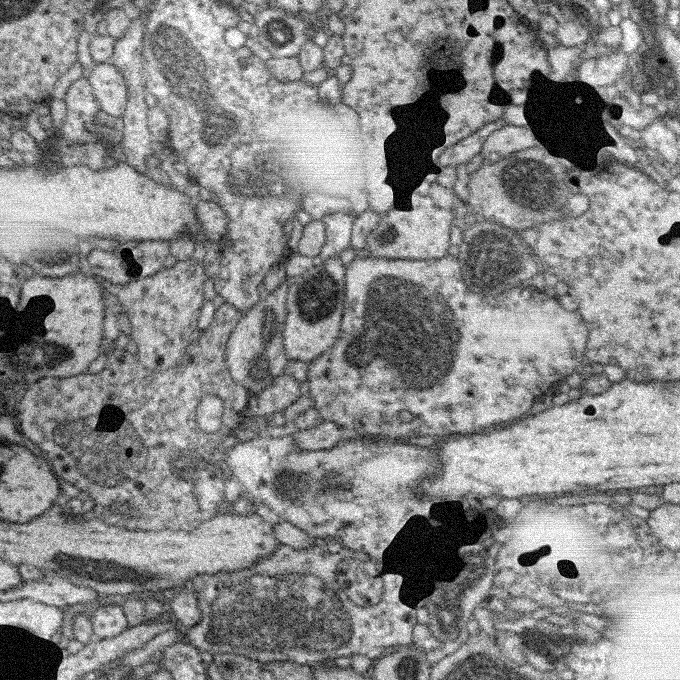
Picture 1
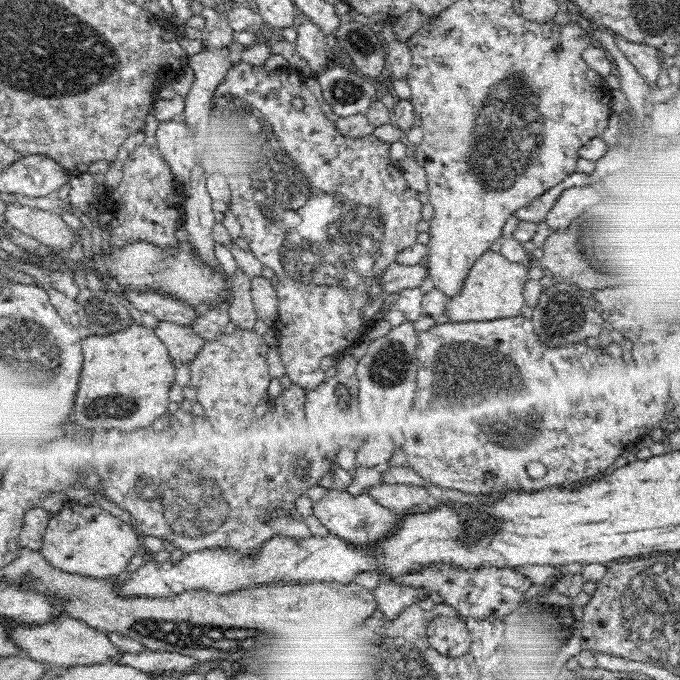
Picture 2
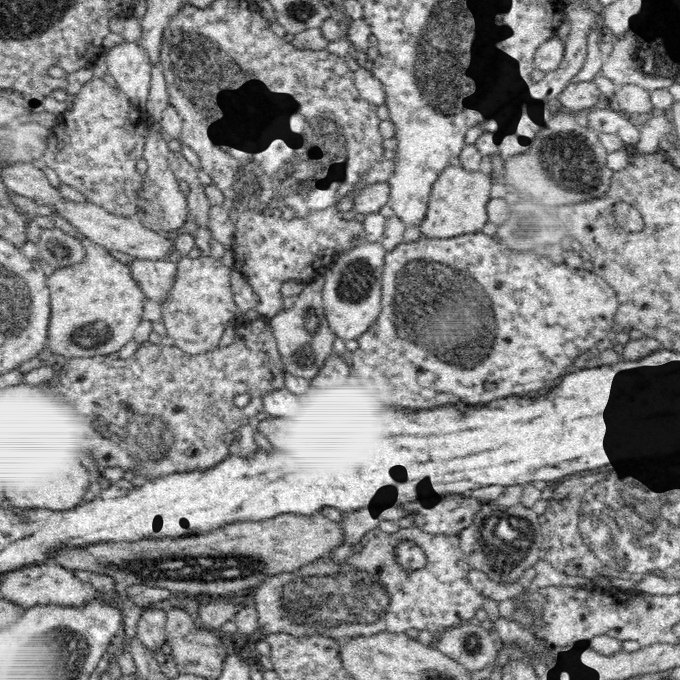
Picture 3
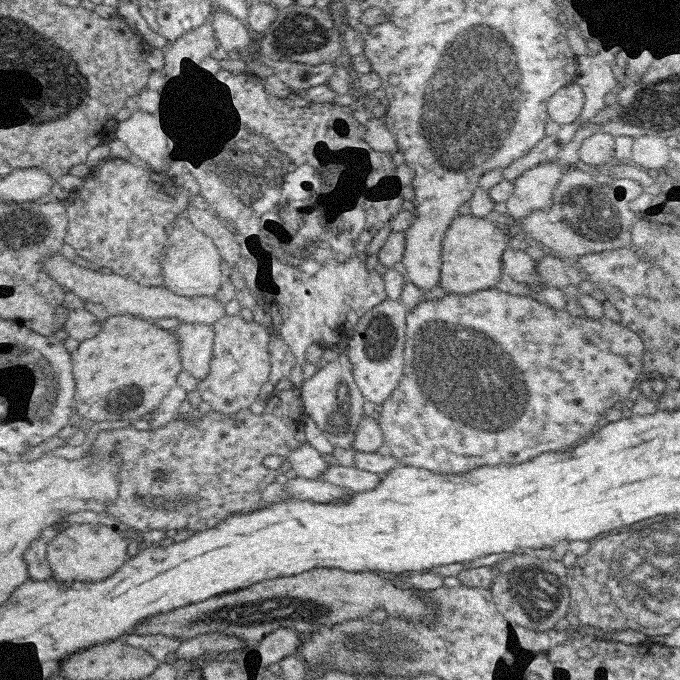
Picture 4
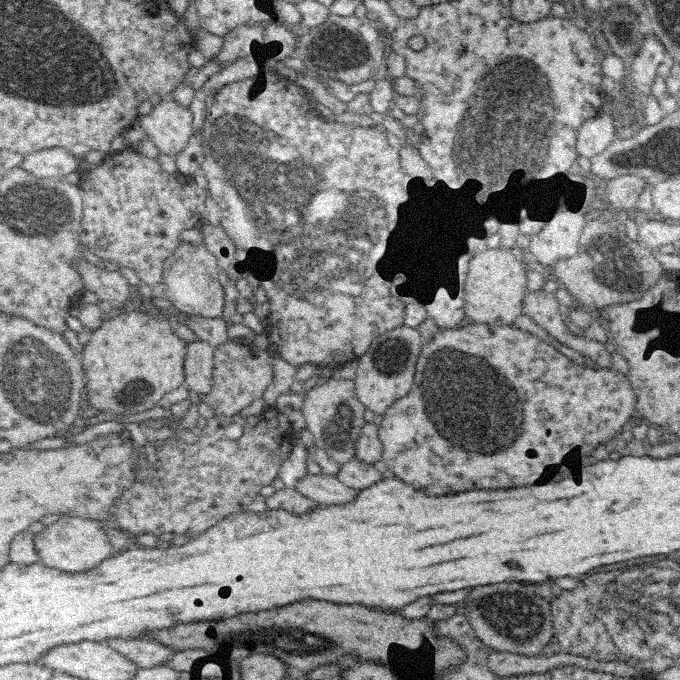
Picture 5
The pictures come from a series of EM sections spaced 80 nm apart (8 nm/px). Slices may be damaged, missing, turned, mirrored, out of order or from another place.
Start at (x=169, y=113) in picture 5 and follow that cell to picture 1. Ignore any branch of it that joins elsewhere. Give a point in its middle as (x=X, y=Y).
(x=106, y=82)

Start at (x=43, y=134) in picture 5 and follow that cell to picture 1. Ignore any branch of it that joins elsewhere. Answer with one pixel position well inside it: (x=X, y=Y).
(x=0, y=8)

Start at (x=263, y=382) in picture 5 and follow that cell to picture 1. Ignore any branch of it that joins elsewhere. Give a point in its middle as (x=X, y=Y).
(x=166, y=311)

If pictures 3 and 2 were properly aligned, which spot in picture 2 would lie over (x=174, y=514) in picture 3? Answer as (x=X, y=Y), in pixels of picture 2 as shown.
(x=217, y=583)

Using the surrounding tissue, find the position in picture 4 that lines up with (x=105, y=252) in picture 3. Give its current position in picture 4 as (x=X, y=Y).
(x=130, y=320)

